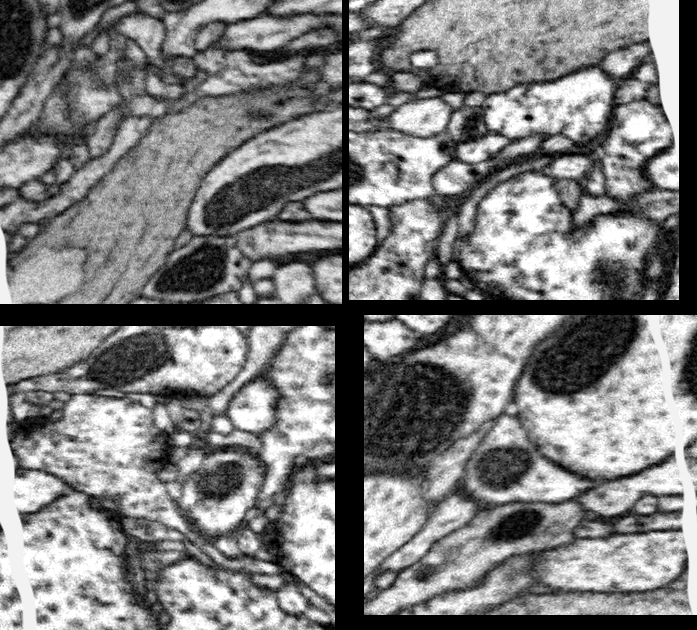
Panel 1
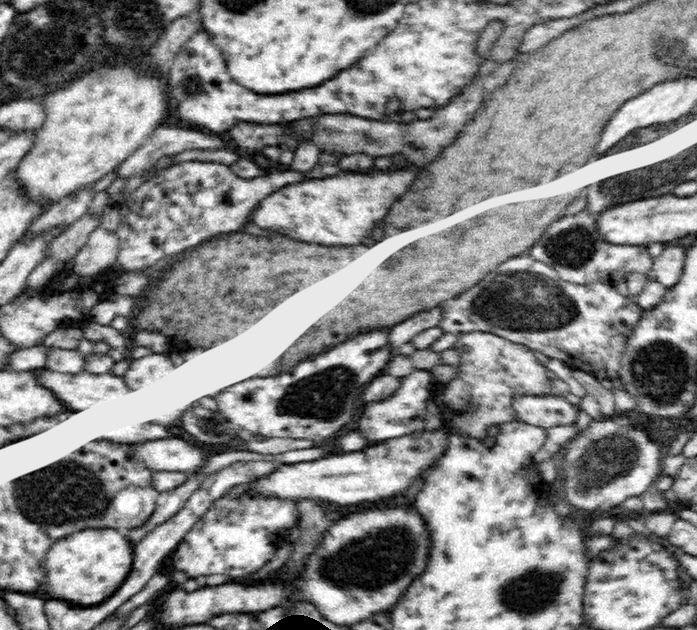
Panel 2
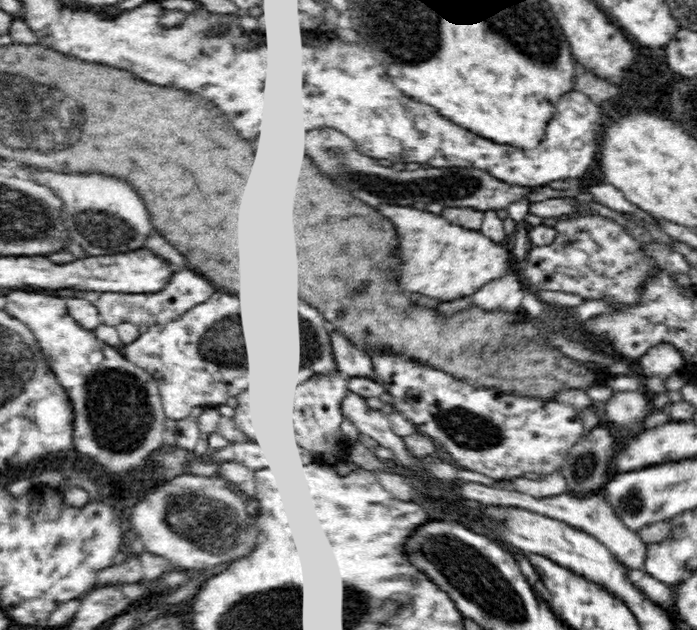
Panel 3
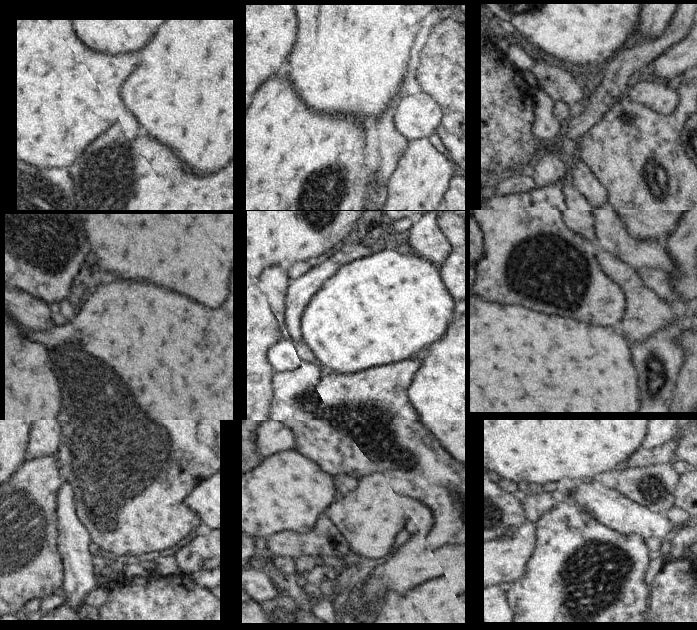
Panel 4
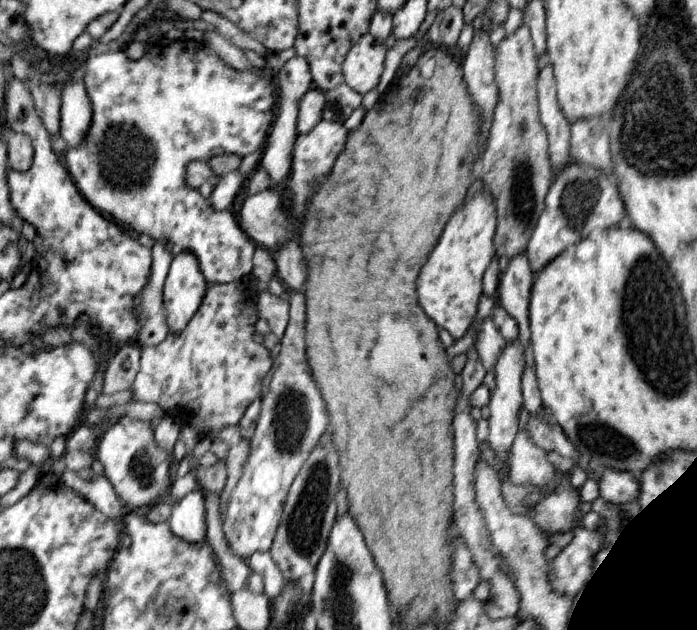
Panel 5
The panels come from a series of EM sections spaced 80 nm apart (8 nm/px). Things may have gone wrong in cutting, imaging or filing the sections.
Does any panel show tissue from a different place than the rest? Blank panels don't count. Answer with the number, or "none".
4

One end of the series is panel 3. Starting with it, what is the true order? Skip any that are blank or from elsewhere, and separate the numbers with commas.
3, 2, 1, 5

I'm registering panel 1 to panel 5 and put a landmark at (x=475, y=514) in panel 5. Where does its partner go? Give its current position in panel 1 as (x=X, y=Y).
(x=130, y=130)

